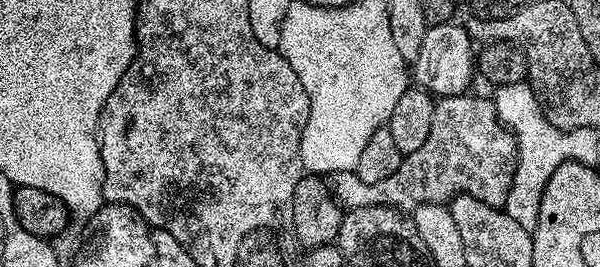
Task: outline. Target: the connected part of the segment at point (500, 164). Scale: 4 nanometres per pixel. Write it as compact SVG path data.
M472 96L441 97L435 102L430 133L421 140L419 147L413 154L405 156L401 160L398 171L394 171L394 175L390 175L390 179L382 179L382 183L367 185L362 183L362 179L358 179L355 171L331 174L330 188L333 197L340 202L345 210L370 207L371 205L386 205L390 209L412 211L415 210L416 206L425 204L426 201L426 197L424 197L424 173L445 173L452 181L464 181L463 192L490 207L503 210L511 181L515 175L516 139L500 121L493 102L488 97Z

